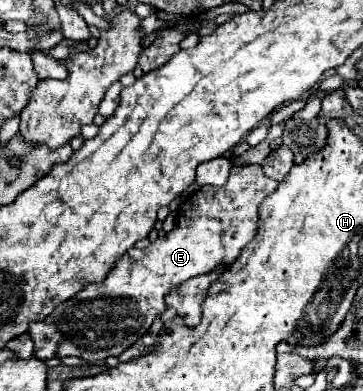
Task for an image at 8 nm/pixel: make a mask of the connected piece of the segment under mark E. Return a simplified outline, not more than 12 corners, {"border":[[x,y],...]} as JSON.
{"border":[[261,165],[189,195],[35,323],[35,357],[123,353],[183,281],[231,265],[277,189]]}

